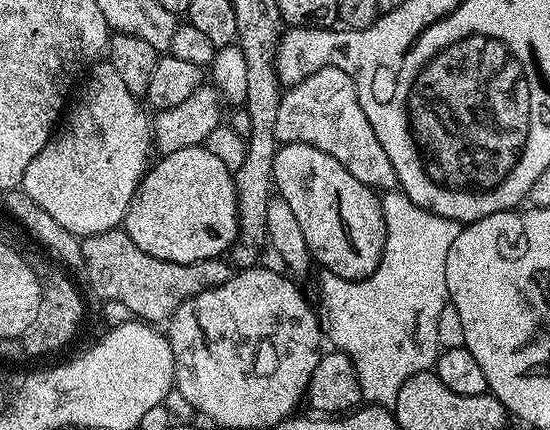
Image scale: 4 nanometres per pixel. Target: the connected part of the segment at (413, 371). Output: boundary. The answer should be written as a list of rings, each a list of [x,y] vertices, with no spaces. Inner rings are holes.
[[[400,189],[386,190],[380,200],[385,244],[375,273],[371,273],[368,279],[344,279],[338,275],[322,274],[319,315],[328,342],[330,339],[333,342],[330,344],[353,362],[362,400],[375,407],[392,409],[407,377],[415,377],[424,371],[432,372],[437,366],[439,313],[443,313],[449,303],[447,253],[455,237],[459,237],[462,224],[415,205],[415,201],[407,198]]]

